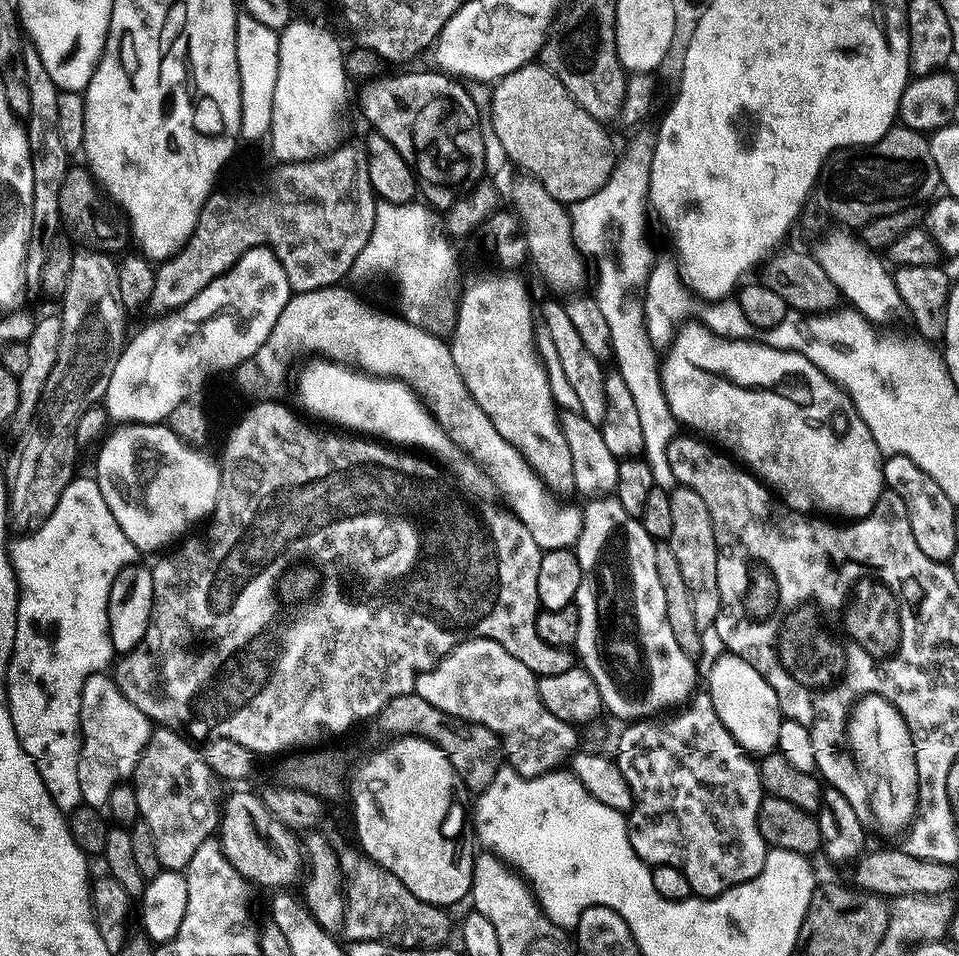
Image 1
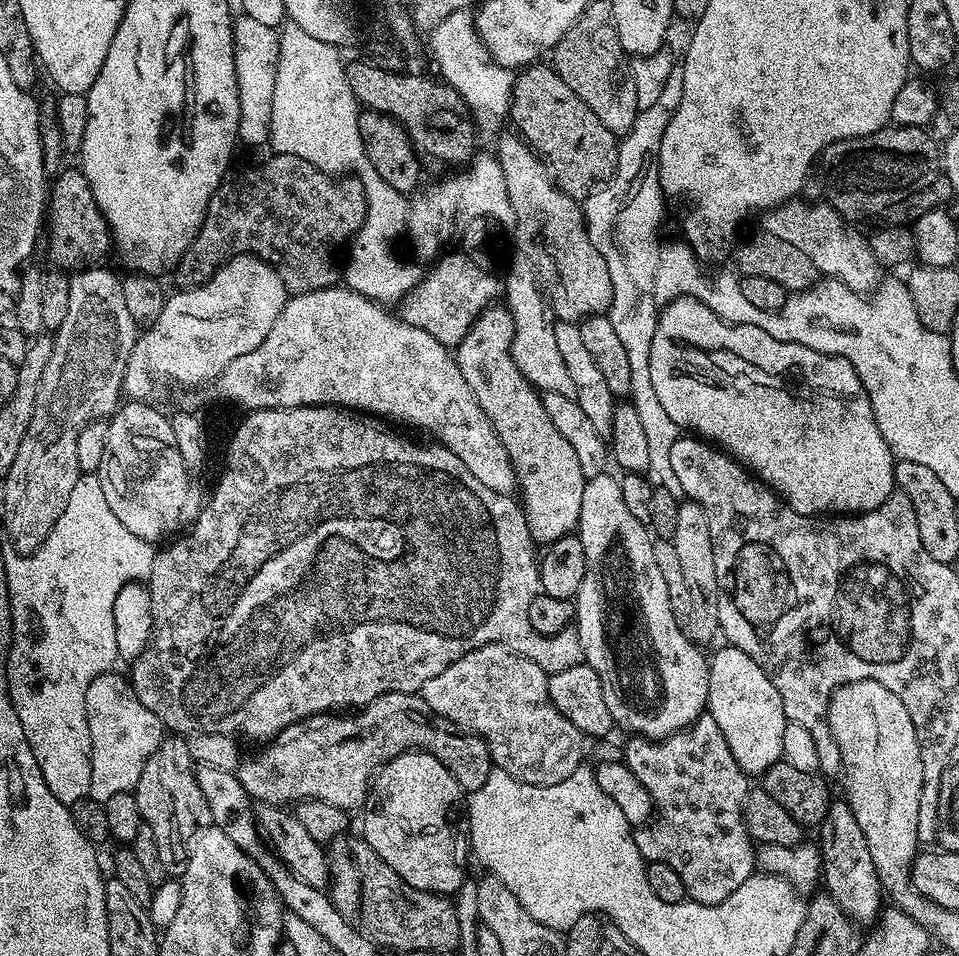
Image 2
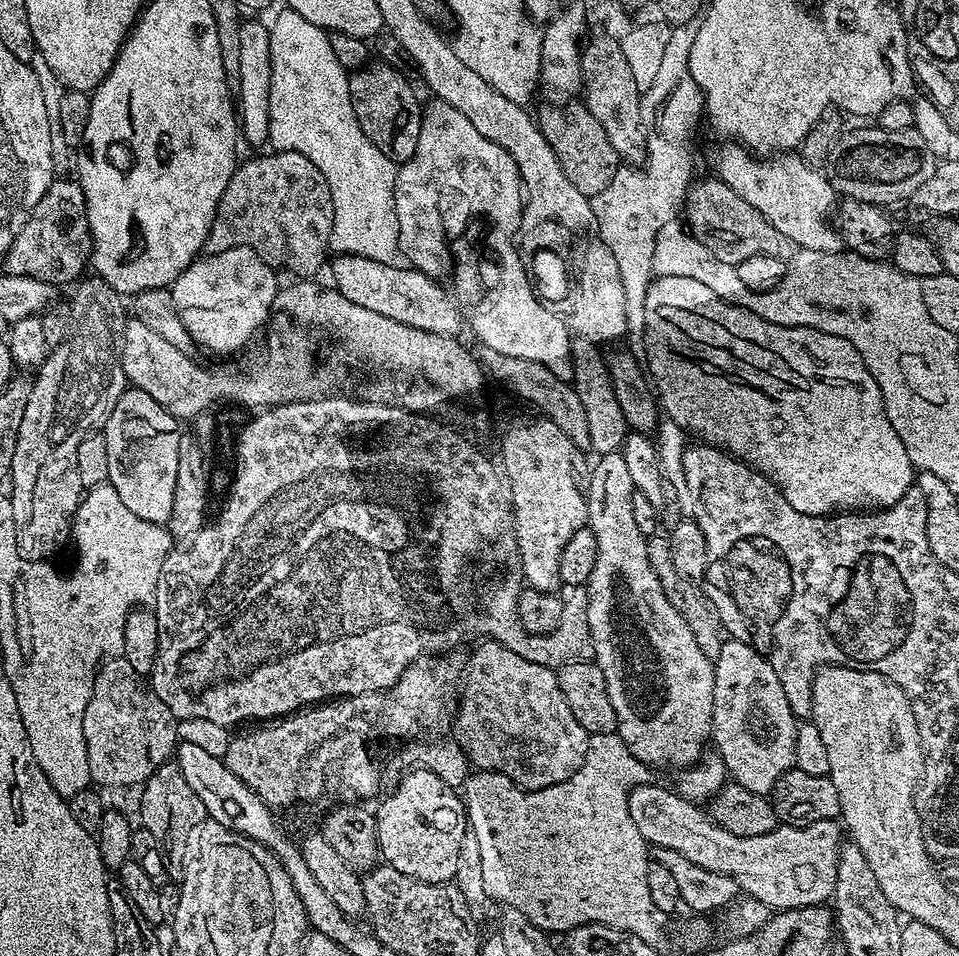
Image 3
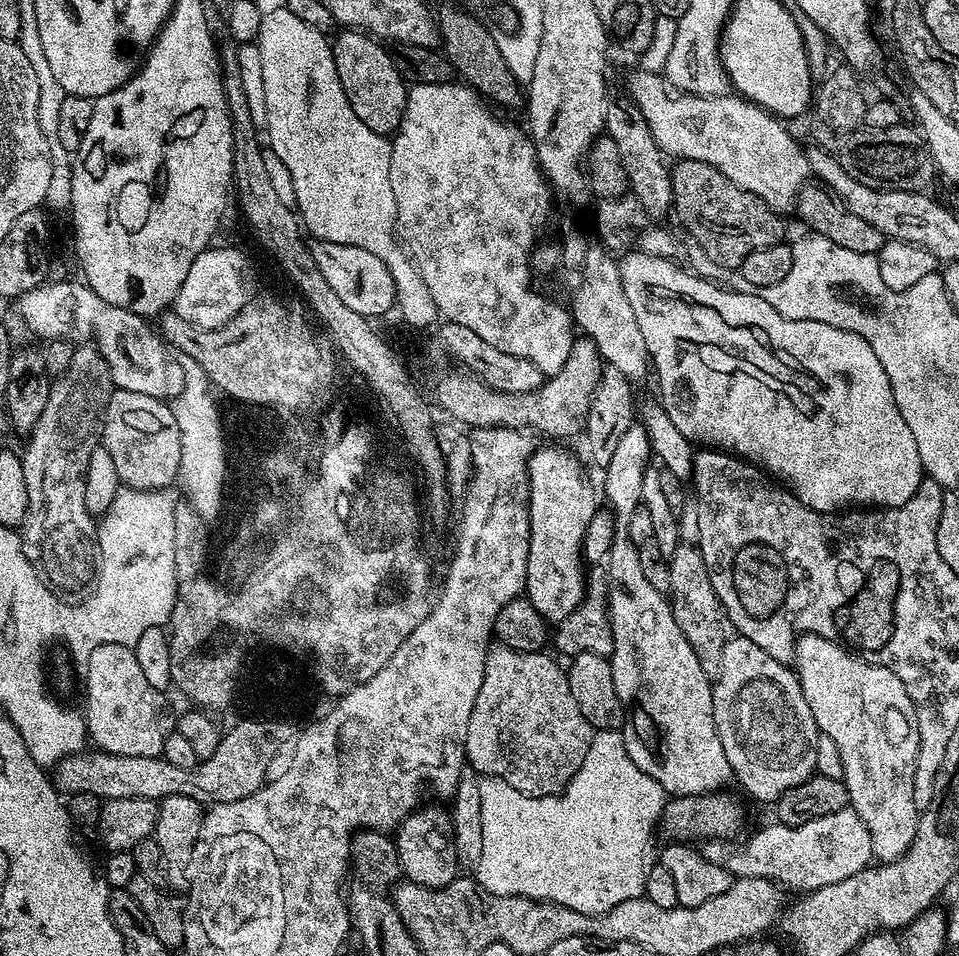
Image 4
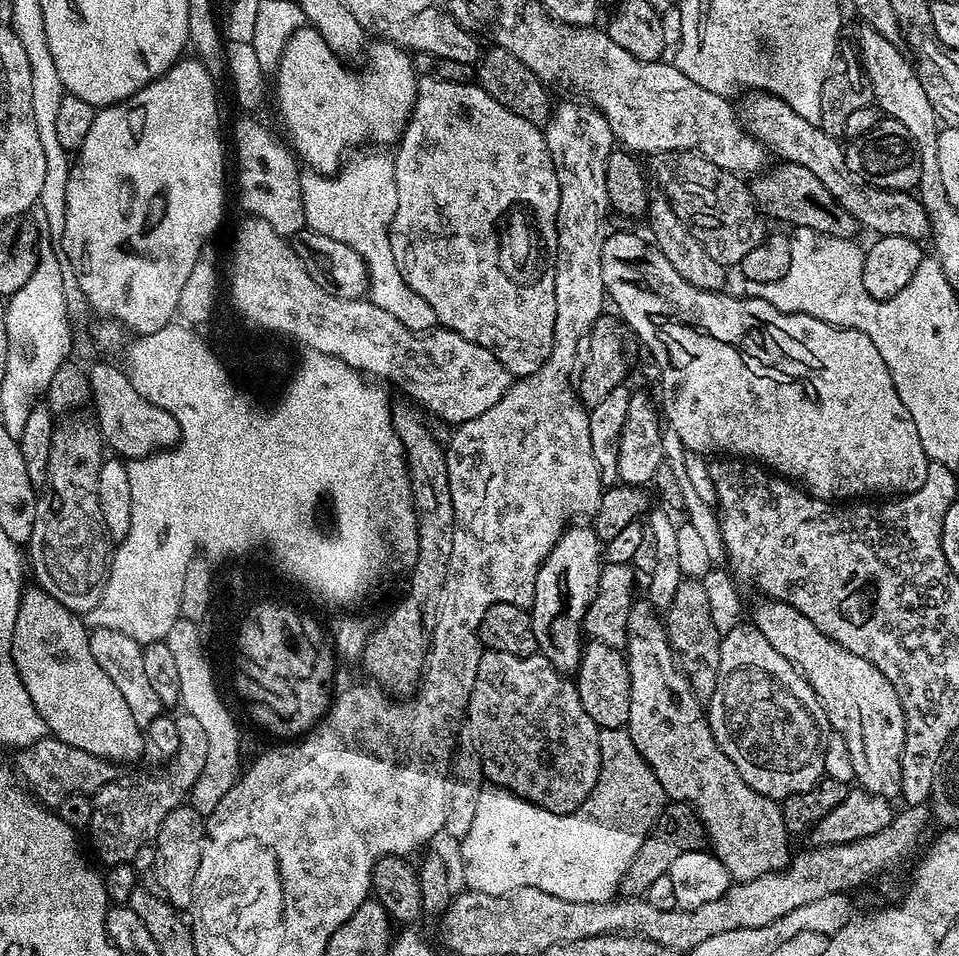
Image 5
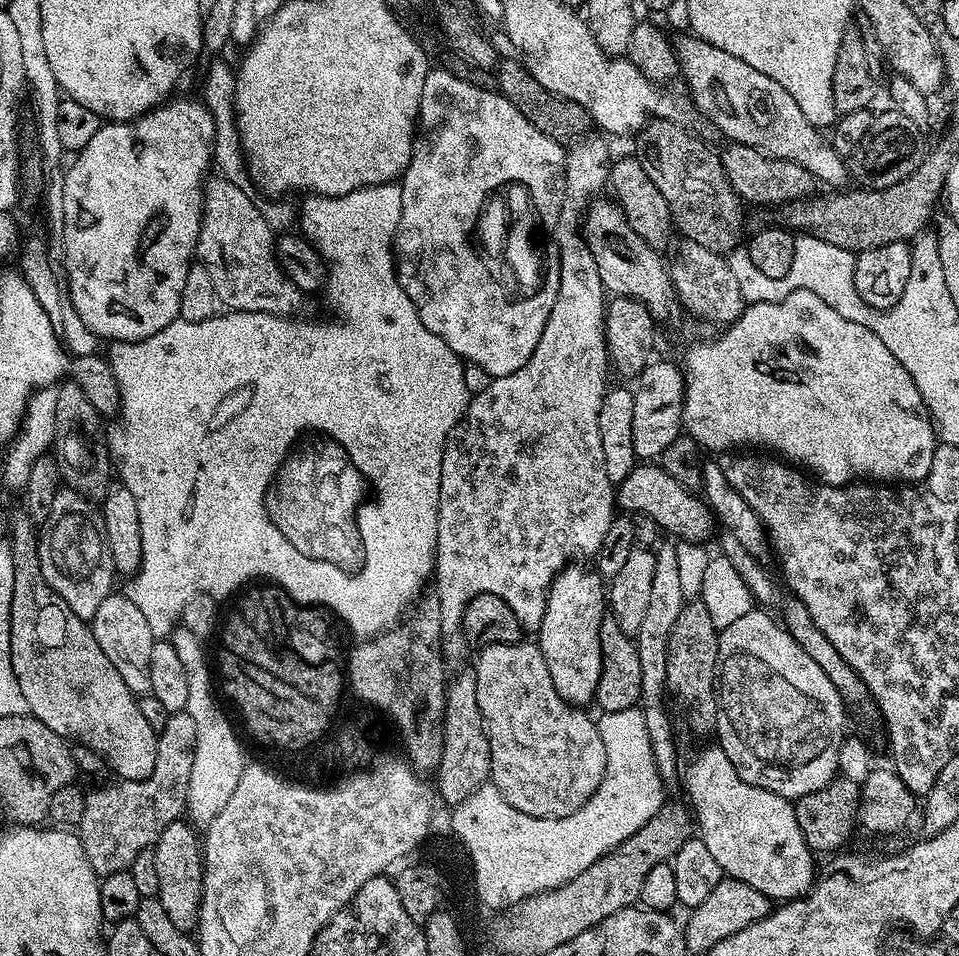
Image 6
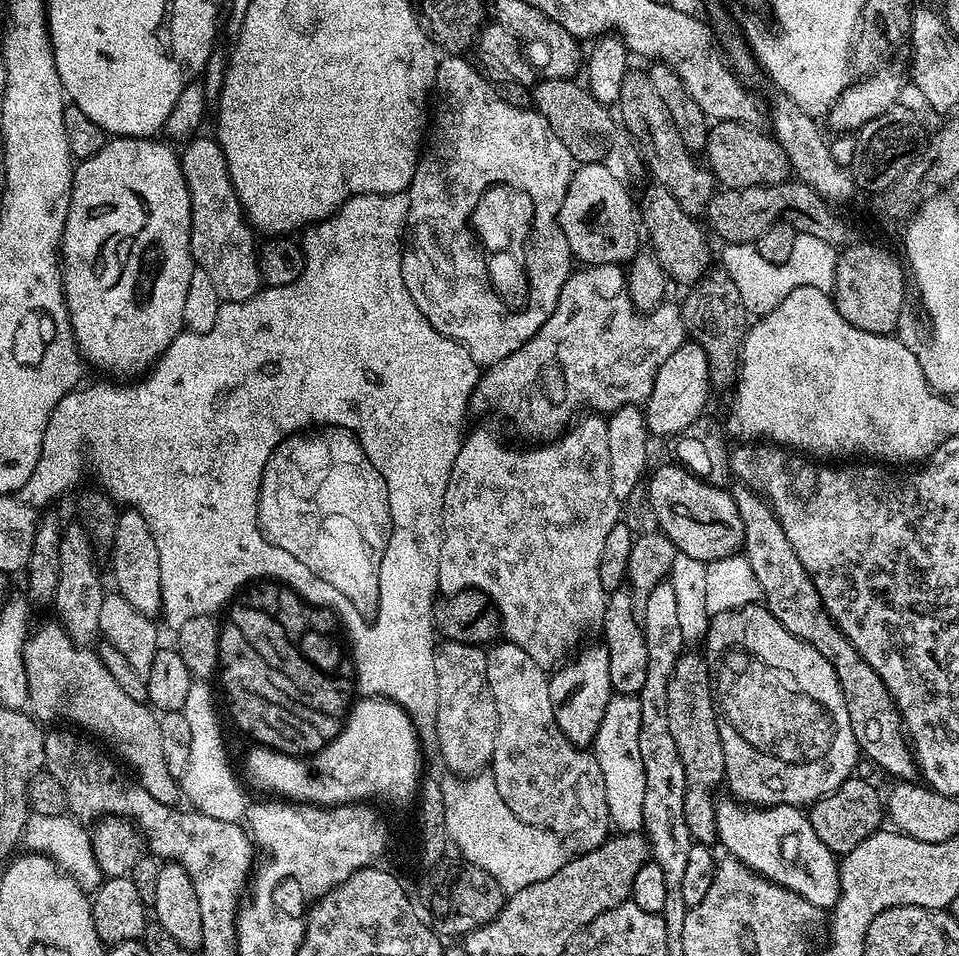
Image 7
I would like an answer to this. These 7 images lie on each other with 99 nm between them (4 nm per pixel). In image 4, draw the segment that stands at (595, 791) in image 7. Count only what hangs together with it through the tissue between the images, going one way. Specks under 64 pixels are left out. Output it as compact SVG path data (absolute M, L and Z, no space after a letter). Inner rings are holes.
M503 646L490 647L485 659L485 677L466 730L464 755L471 771L481 777L497 776L527 796L559 796L576 777L582 762L586 762L594 735L592 724L582 718L578 702L574 702L574 694L570 694L567 671L544 655L543 651L519 652Z

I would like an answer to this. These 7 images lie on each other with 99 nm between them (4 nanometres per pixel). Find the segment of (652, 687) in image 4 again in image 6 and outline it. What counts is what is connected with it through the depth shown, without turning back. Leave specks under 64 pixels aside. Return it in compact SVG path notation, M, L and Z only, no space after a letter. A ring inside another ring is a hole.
M719 746L702 749L686 764L682 772L683 784L688 791L687 803L698 829L698 839L706 842L706 847L724 871L725 877L746 882L746 886L754 886L754 890L758 890L772 902L799 900L812 891L818 868L816 872L815 866L812 865L814 853L808 847L806 838L802 838L802 830L798 830L796 806L793 801L765 788L742 782L738 770L734 770L734 762L726 758Z

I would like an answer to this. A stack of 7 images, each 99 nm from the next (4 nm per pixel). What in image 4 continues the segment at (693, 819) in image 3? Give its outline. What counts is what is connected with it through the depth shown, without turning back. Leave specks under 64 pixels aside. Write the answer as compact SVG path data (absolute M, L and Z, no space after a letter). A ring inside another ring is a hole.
M852 807L811 819L802 826L787 827L779 822L764 827L746 842L709 840L700 848L708 862L722 866L734 878L762 877L789 891L804 894L833 885L867 868L873 861L869 832Z

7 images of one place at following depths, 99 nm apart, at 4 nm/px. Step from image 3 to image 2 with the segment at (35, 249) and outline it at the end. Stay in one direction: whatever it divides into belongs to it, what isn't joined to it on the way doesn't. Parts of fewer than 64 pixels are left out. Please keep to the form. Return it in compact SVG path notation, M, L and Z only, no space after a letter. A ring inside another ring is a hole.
M65 167L55 173L47 197L46 236L48 232L48 256L57 269L81 270L99 265L108 251L113 251L114 241L106 218L90 190L90 182L79 167Z

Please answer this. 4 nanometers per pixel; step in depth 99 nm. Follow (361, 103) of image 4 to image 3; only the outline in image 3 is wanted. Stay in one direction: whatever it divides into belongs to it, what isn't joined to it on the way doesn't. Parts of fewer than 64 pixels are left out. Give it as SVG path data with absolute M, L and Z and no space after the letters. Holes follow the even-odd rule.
M373 62L367 66L355 69L349 75L348 85L350 86L350 102L354 106L354 114L358 118L358 126L362 126L362 134L386 154L386 158L403 162L411 160L414 150L418 150L418 134L422 130L422 100L416 97L416 92L412 89L412 80L399 73L390 65Z

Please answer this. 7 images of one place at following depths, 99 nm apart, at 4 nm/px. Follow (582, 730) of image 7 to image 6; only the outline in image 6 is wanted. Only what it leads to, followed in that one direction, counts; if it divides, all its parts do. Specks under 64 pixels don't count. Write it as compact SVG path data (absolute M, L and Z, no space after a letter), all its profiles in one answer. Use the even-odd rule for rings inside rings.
M569 566L562 569L548 588L548 601L538 629L540 653L550 670L554 690L567 704L588 706L593 703L598 678L602 674L600 623L606 615L606 584L599 572Z

